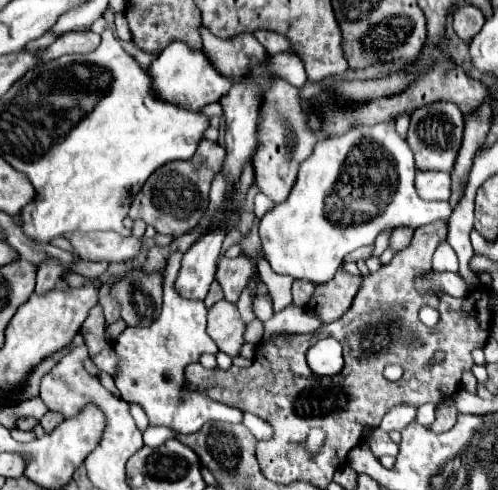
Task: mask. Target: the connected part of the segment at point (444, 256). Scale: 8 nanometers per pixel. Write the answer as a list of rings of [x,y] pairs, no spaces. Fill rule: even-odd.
[[[441,242],[433,254],[433,268],[435,270],[449,270],[449,272],[457,272],[459,264],[457,264],[457,254],[455,250],[449,246],[449,242]]]

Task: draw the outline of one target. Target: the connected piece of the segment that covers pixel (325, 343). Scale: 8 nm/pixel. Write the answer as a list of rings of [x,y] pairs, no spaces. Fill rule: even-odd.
[[[323,338],[307,350],[307,364],[319,376],[333,376],[343,368],[341,344],[335,338]]]

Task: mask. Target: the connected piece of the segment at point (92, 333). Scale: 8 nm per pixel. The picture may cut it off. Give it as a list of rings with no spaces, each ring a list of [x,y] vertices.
[[[97,302],[87,320],[83,322],[81,326],[81,334],[85,336],[85,342],[87,342],[87,348],[91,348],[91,358],[95,354],[99,354],[107,344],[109,340],[105,338],[105,316],[103,316],[103,306]]]

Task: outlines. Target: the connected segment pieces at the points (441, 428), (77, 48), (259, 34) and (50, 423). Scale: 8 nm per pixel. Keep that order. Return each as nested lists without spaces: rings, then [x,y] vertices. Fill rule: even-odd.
[[[445,402],[443,406],[437,406],[435,410],[435,422],[429,426],[429,430],[433,432],[447,432],[449,428],[453,428],[455,420],[457,420],[457,410],[455,410],[455,402]]]
[[[69,32],[69,34],[63,34],[59,36],[53,44],[49,44],[47,48],[41,48],[41,52],[37,54],[41,58],[41,62],[47,62],[47,60],[53,60],[53,58],[59,58],[63,54],[87,54],[87,52],[93,52],[101,42],[101,36],[95,34],[95,32]]]
[[[255,30],[253,34],[255,34],[255,38],[257,38],[267,50],[271,50],[271,54],[277,54],[277,52],[283,52],[283,50],[291,50],[289,40],[287,40],[285,36],[279,36],[277,32],[271,32],[271,30]]]
[[[47,412],[45,416],[43,416],[43,420],[41,420],[41,426],[43,426],[43,430],[45,432],[51,432],[57,424],[61,424],[63,422],[63,416],[59,414],[59,412]]]

